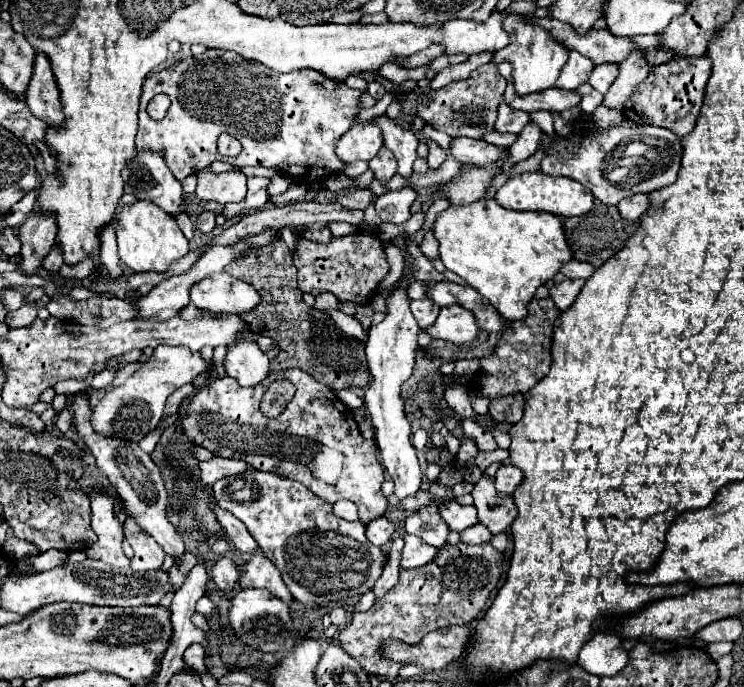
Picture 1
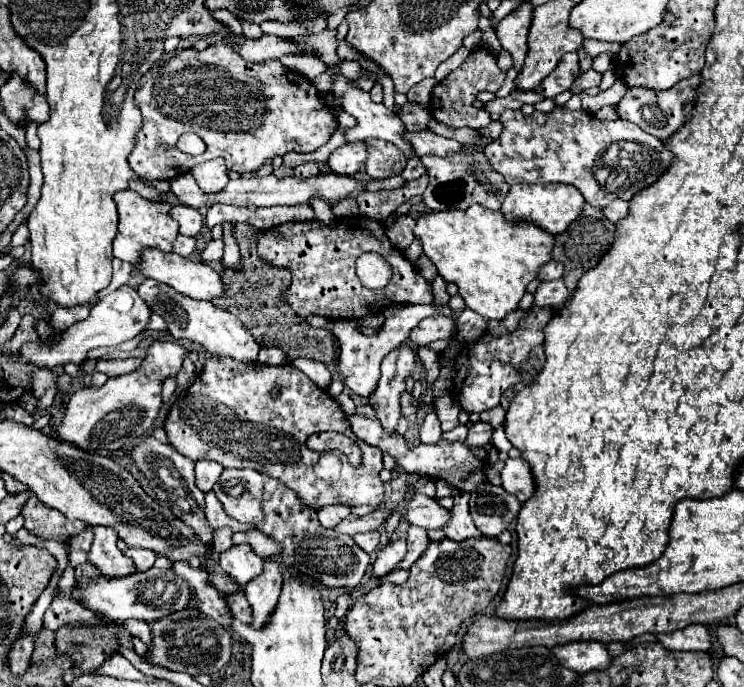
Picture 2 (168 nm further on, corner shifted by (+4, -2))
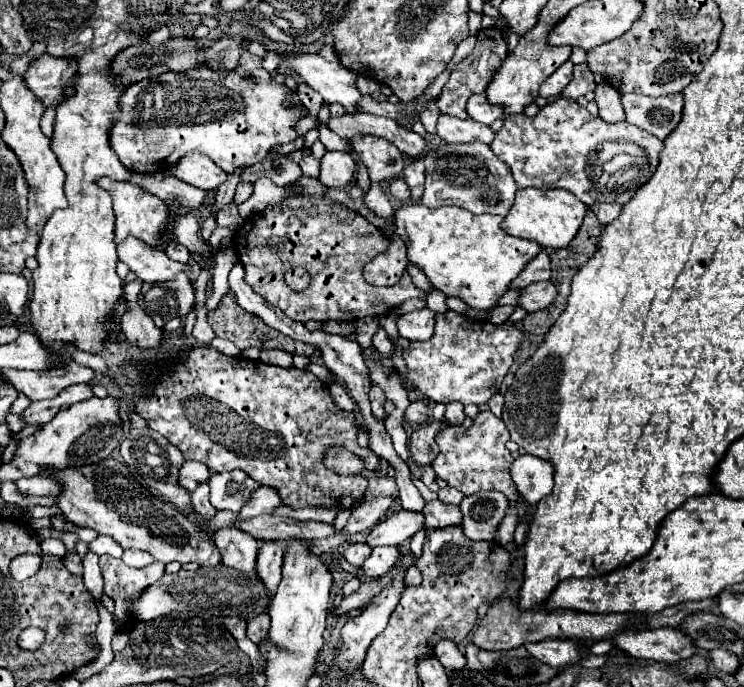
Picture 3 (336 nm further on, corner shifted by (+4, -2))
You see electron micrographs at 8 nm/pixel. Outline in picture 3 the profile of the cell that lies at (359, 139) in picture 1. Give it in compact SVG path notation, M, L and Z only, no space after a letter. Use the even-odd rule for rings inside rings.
M325 152L321 158L319 182L325 188L343 188L355 178L355 162L347 152Z

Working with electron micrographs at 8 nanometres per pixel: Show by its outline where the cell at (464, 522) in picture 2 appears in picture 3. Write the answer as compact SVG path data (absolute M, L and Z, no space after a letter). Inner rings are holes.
M429 500L423 506L425 528L443 528L459 524L459 506L449 506L439 500Z

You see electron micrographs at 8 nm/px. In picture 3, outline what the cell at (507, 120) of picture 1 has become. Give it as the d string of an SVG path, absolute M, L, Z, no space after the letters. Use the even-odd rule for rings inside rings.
M441 114L439 122L437 122L437 134L441 140L453 144L453 142L485 142L491 144L493 142L493 130L489 126L483 126L475 120L459 120L455 116L447 116Z

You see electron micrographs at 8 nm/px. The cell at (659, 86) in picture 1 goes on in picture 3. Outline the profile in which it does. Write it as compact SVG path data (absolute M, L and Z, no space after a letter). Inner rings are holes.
M625 94L623 98L627 122L635 126L643 126L659 140L665 140L681 120L683 96L663 96L663 98L649 98L641 94Z

